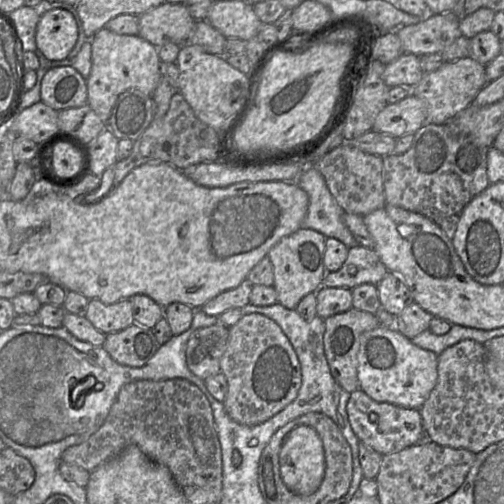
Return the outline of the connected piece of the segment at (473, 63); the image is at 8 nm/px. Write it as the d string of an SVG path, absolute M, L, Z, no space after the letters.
M471 57L444 63L439 69L424 73L420 82L409 89L409 94L420 98L426 107L426 123L443 124L470 106L479 91L487 84L485 65Z

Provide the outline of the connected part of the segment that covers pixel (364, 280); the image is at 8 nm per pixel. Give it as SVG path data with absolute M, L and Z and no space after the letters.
M357 245L348 249L347 258L338 271L326 272L322 286L353 289L362 284L377 285L387 273L373 249Z

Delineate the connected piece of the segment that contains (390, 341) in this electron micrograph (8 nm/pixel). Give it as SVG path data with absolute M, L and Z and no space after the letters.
M380 325L363 333L357 359L359 389L379 403L420 409L437 382L438 355L416 346L396 329Z

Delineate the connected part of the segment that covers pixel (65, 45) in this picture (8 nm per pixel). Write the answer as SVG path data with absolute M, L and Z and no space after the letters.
M55 8L47 11L37 24L37 48L51 61L65 60L77 40L77 22L66 9Z

